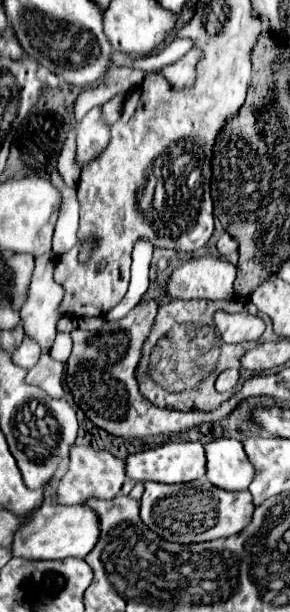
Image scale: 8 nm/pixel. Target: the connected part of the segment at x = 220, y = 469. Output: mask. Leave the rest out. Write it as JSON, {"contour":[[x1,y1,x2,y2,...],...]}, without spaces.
{"contour":[[222,437,204,445,206,451,206,477,212,485,226,491,248,489,254,467,250,465,242,443,238,439]]}

